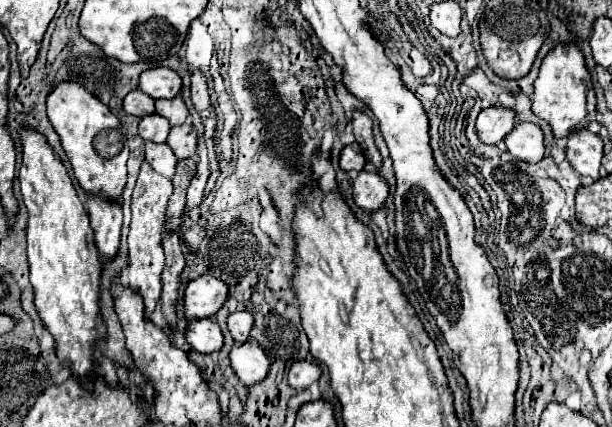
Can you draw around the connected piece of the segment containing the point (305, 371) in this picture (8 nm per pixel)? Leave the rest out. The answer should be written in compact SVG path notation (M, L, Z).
M297 361L289 371L289 385L293 389L307 389L311 383L319 381L321 367L305 361Z

